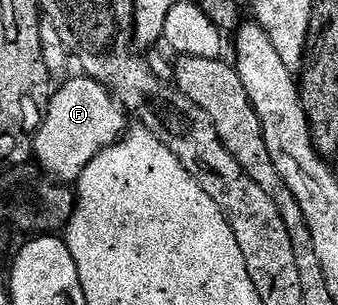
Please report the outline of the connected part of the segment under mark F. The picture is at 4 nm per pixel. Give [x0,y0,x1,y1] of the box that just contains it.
[34,77,128,184]

